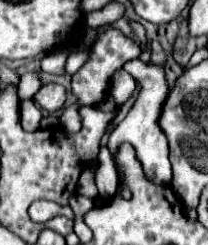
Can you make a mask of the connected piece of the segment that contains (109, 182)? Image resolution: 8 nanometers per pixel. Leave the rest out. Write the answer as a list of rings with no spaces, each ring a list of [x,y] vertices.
[[[106,145],[100,147],[100,155],[98,155],[98,169],[96,169],[96,187],[102,199],[108,199],[116,193],[118,187],[118,173],[112,161],[112,155],[108,151]]]

